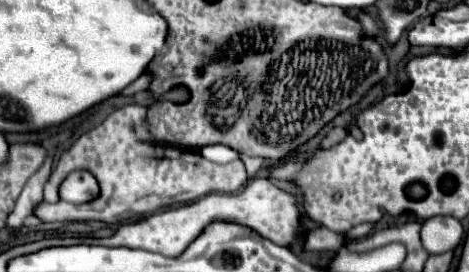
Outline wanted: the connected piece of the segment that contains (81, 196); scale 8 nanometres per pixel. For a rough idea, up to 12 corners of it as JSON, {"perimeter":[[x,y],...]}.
{"perimeter":[[85,169],[69,173],[59,199],[87,203],[99,193],[97,179]]}

